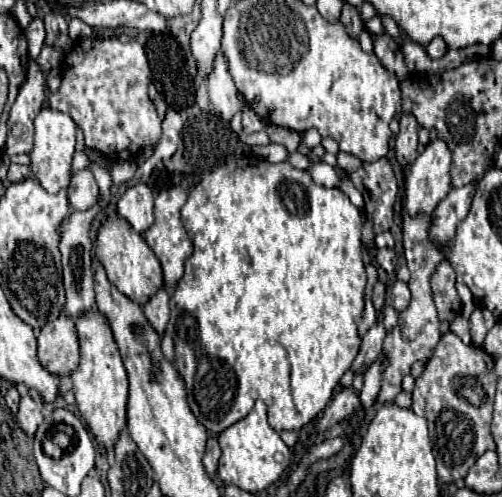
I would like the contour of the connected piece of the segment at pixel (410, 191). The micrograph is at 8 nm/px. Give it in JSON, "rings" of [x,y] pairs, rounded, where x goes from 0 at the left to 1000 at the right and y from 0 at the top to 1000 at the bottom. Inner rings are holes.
{"rings":[[[863,280],[823,324],[807,364],[807,425],[815,433],[863,429],[898,380],[898,304],[882,280]]]}

